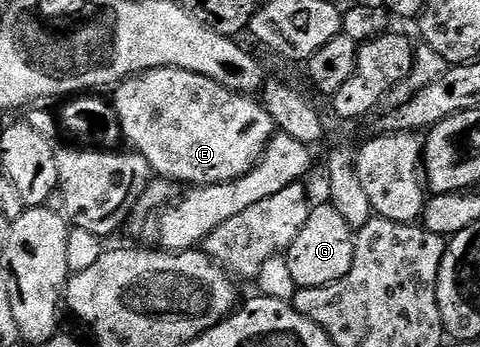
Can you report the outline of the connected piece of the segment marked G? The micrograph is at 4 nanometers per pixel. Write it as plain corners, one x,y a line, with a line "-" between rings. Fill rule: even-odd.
322,201
310,212
308,221
304,221
304,229
296,233
296,241
284,253
288,261
288,270
292,272
292,281
301,289
304,287
326,287
330,283
340,281
352,269
354,264
355,228
340,217
340,212
330,204

